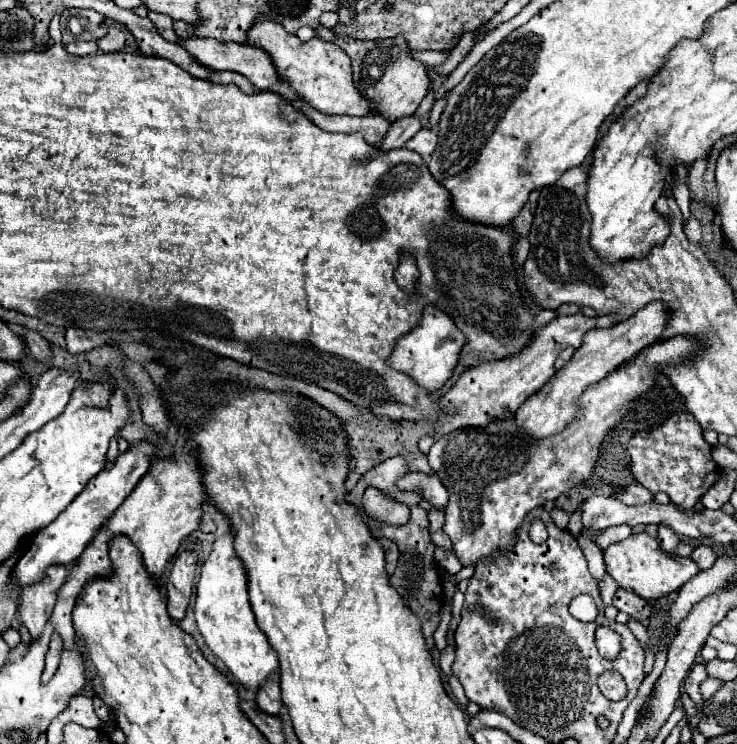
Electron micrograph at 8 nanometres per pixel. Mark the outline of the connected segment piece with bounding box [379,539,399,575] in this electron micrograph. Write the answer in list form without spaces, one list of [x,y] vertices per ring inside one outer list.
[[[379,539],[379,543],[383,545],[385,549],[385,555],[387,555],[387,573],[391,575],[397,567],[397,561],[399,561],[399,547],[395,541],[389,541],[389,539]]]

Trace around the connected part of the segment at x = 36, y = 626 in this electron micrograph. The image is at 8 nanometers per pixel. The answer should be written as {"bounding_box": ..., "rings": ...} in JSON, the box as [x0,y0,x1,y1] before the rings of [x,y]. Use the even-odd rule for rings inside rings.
{"bounding_box":[19,567,67,637],"rings":[[[51,567],[51,575],[39,583],[39,587],[31,587],[31,591],[23,591],[23,599],[19,599],[19,619],[29,629],[31,637],[41,637],[47,621],[57,603],[57,595],[61,585],[67,579],[65,567]]]}

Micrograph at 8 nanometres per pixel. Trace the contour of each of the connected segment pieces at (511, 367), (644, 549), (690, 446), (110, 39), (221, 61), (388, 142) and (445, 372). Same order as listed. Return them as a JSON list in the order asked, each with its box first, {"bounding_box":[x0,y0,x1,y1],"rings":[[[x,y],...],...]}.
[{"bounding_box":[437,313,619,433],"rings":[[[583,313],[575,315],[559,315],[551,323],[539,329],[539,335],[535,335],[535,343],[523,355],[515,355],[515,359],[503,359],[495,363],[481,363],[475,369],[467,369],[455,387],[451,387],[441,399],[439,405],[443,409],[457,411],[453,417],[441,419],[437,433],[449,433],[461,427],[487,427],[491,419],[513,419],[515,411],[535,393],[543,389],[555,375],[555,359],[559,353],[573,345],[579,347],[581,339],[587,331],[595,327],[611,327],[619,323],[619,315],[599,315],[599,317],[585,317]]]},{"bounding_box":[603,533,701,601],"rings":[[[647,533],[629,535],[627,539],[609,545],[605,549],[603,557],[605,557],[607,573],[617,581],[617,585],[621,589],[633,591],[633,593],[637,593],[639,597],[643,597],[647,601],[655,601],[655,599],[659,599],[663,595],[669,595],[673,591],[677,591],[681,585],[685,585],[691,577],[695,577],[701,571],[691,557],[667,555],[659,547],[657,539],[647,535]]]},{"bounding_box":[627,409,719,509],"rings":[[[683,409],[673,411],[661,427],[653,431],[637,431],[627,445],[631,471],[635,479],[651,493],[667,493],[671,503],[681,509],[693,509],[701,495],[719,479],[719,467],[711,459],[711,445],[703,439],[703,429],[695,417]]]},{"bounding_box":[97,25,125,53],"rings":[[[111,25],[109,27],[109,33],[97,41],[99,49],[105,51],[105,53],[115,53],[115,51],[121,51],[123,45],[125,45],[125,27],[123,25]]]},{"bounding_box":[181,37,287,91],"rings":[[[191,37],[191,39],[183,39],[181,45],[199,61],[203,63],[205,67],[211,67],[213,71],[237,71],[241,75],[245,75],[259,91],[269,91],[271,85],[279,85],[279,83],[287,83],[275,63],[271,61],[271,55],[261,49],[261,47],[255,47],[255,45],[239,45],[239,43],[223,43],[223,41],[217,41],[217,39],[207,39],[207,37]]]},{"bounding_box":[379,115,421,151],"rings":[[[409,115],[409,117],[401,117],[391,125],[391,131],[387,131],[387,139],[383,139],[383,143],[379,145],[383,151],[389,149],[397,149],[403,147],[405,141],[409,141],[417,131],[421,131],[421,119],[417,115]]]},{"bounding_box":[389,305,467,393],"rings":[[[427,305],[427,311],[423,313],[419,327],[409,331],[405,337],[397,339],[389,365],[397,371],[411,375],[419,385],[427,387],[433,393],[433,391],[441,389],[443,383],[451,377],[451,371],[457,365],[457,355],[463,347],[463,341],[467,341],[467,339],[463,337],[461,331],[457,331],[453,319],[449,319],[449,315],[435,309],[433,305]]]}]

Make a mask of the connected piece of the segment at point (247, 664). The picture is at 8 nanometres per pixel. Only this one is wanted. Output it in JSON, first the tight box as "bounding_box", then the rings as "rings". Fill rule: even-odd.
{"bounding_box":[193,531,279,691],"rings":[[[231,531],[213,543],[213,551],[201,567],[201,579],[197,583],[197,601],[193,611],[197,627],[209,649],[227,665],[231,675],[247,691],[259,691],[269,679],[269,675],[279,669],[277,653],[269,645],[265,633],[255,623],[255,615],[251,611],[247,595],[247,575],[239,557],[233,551]]]}

